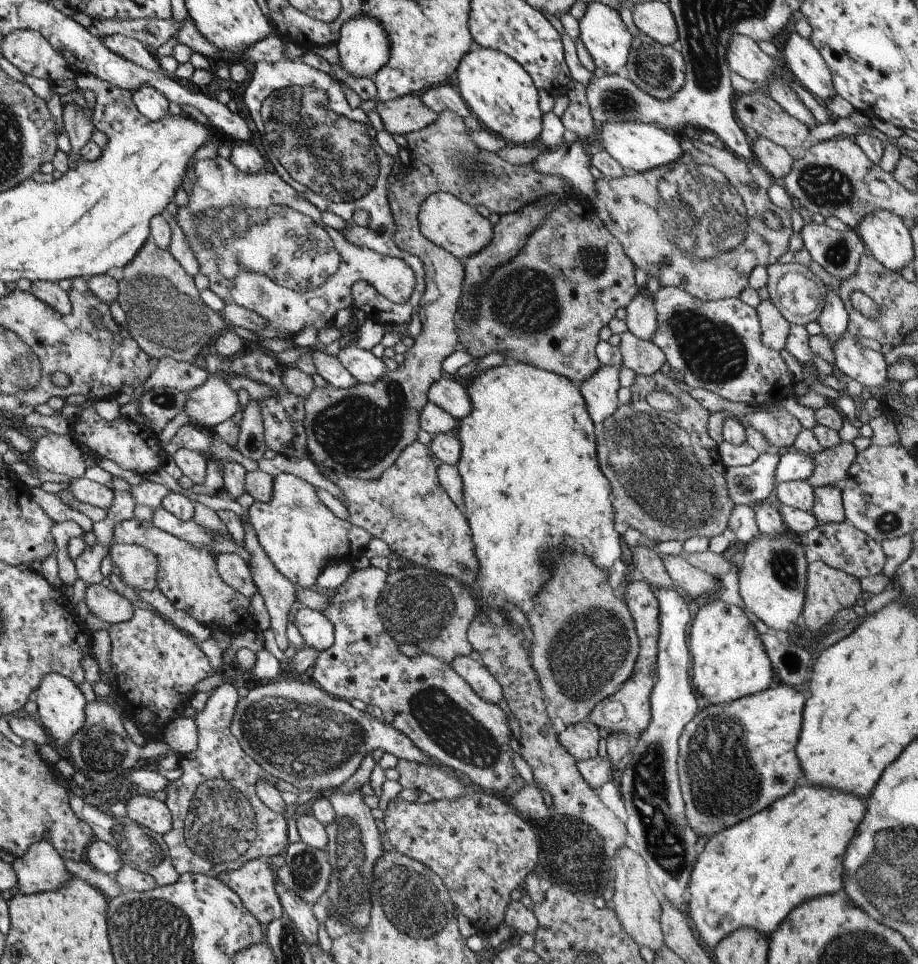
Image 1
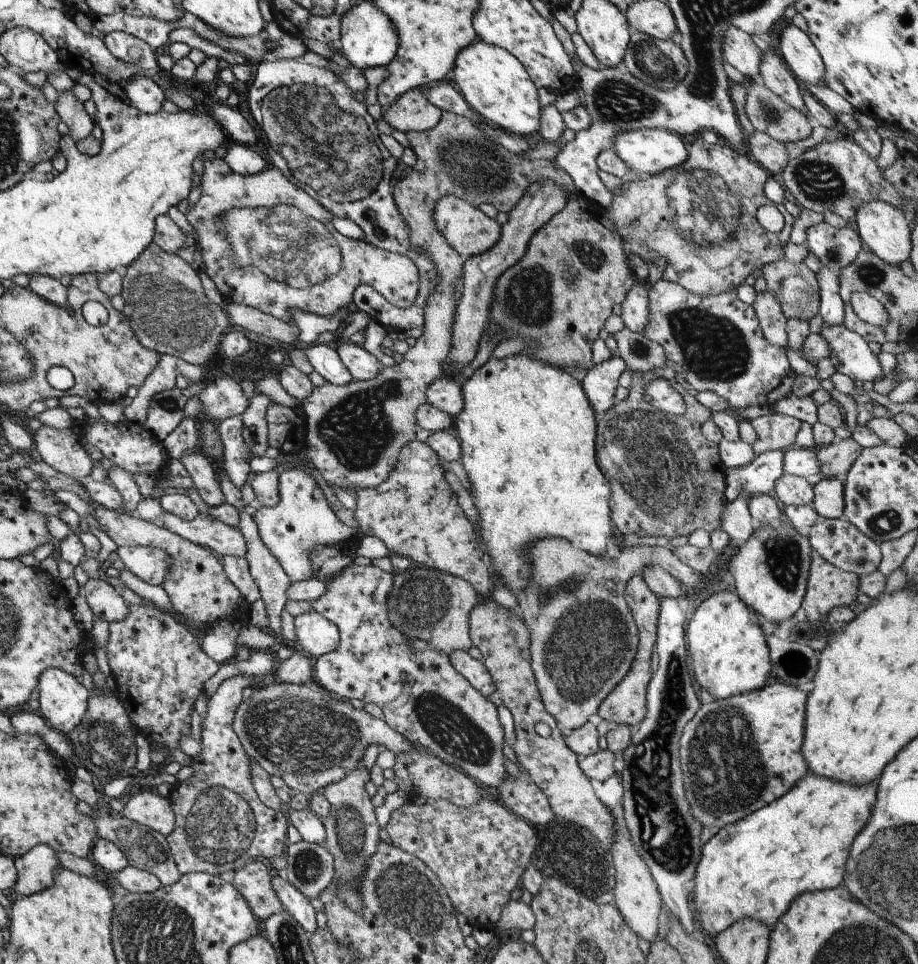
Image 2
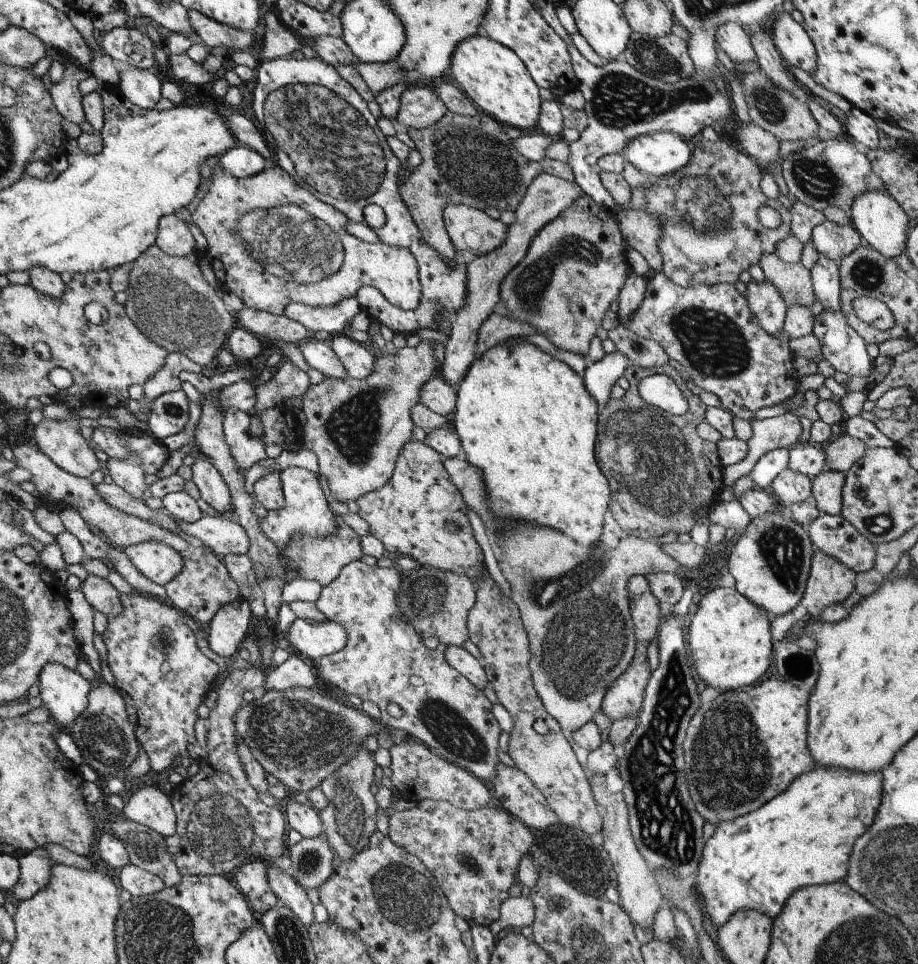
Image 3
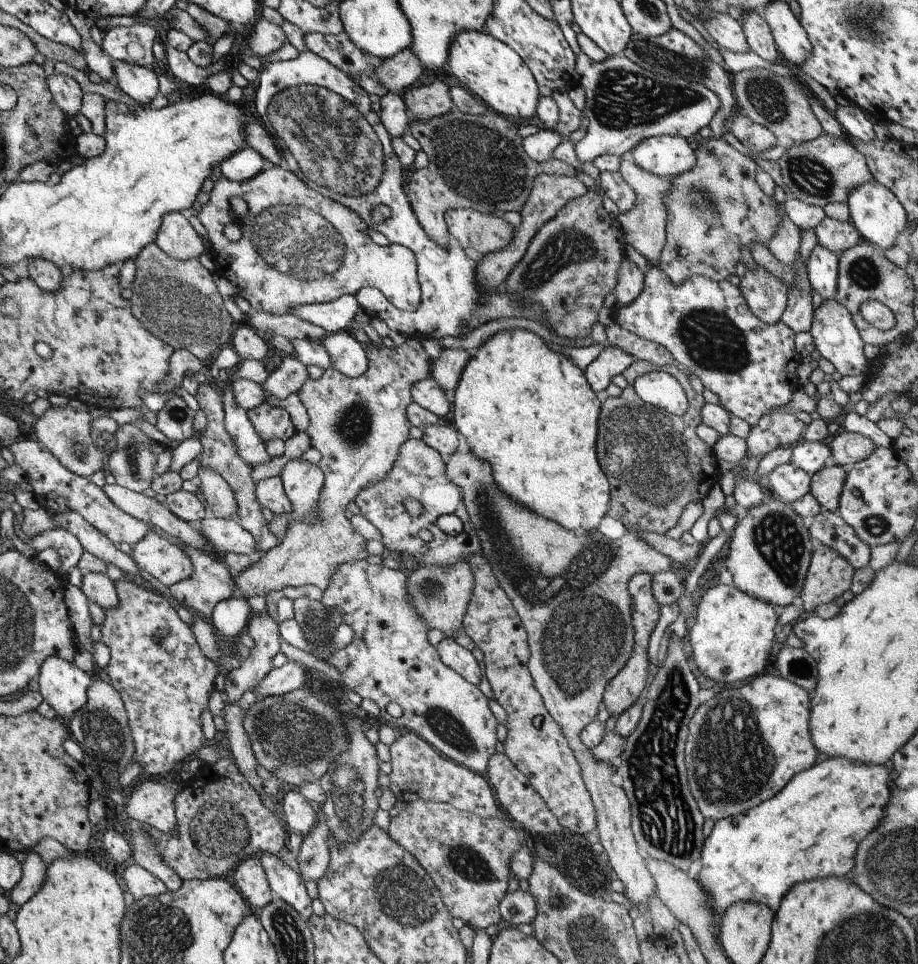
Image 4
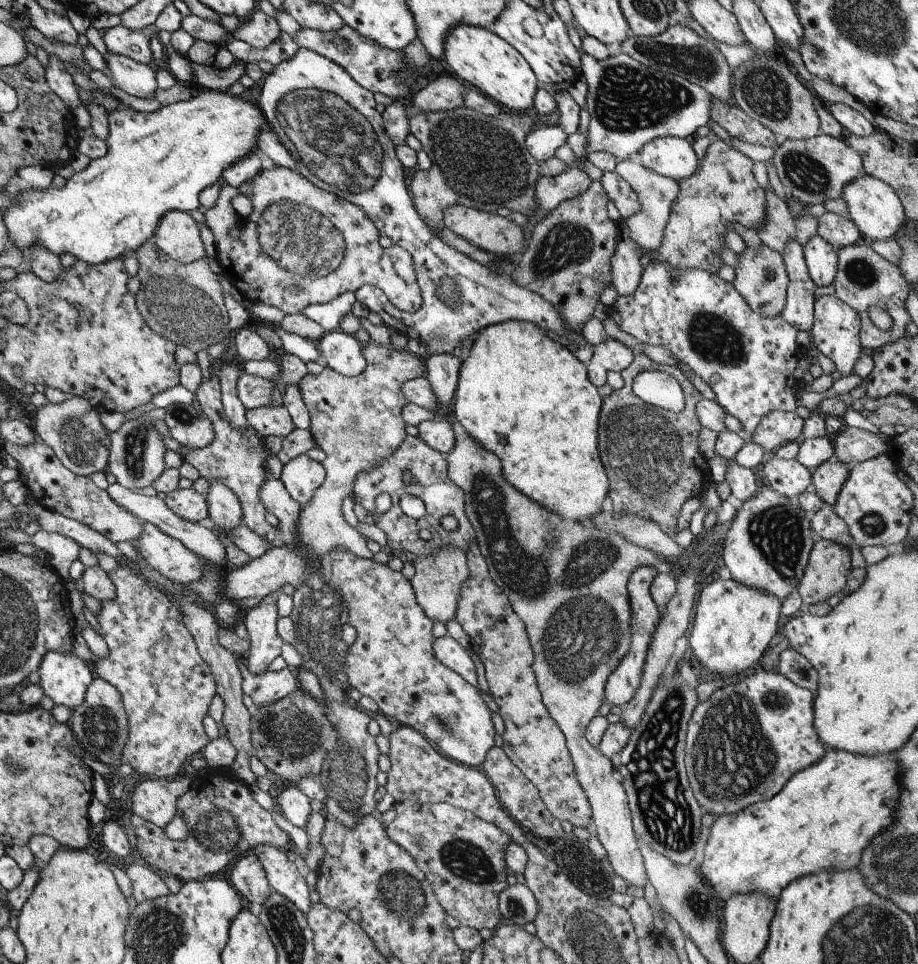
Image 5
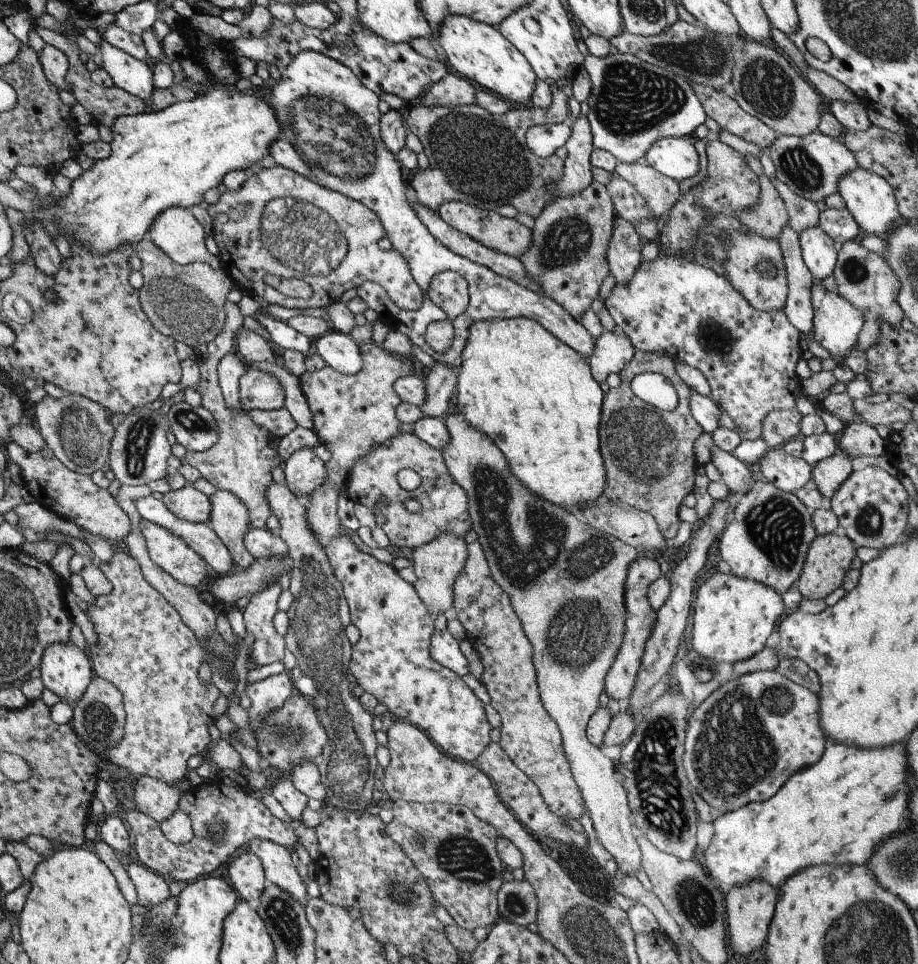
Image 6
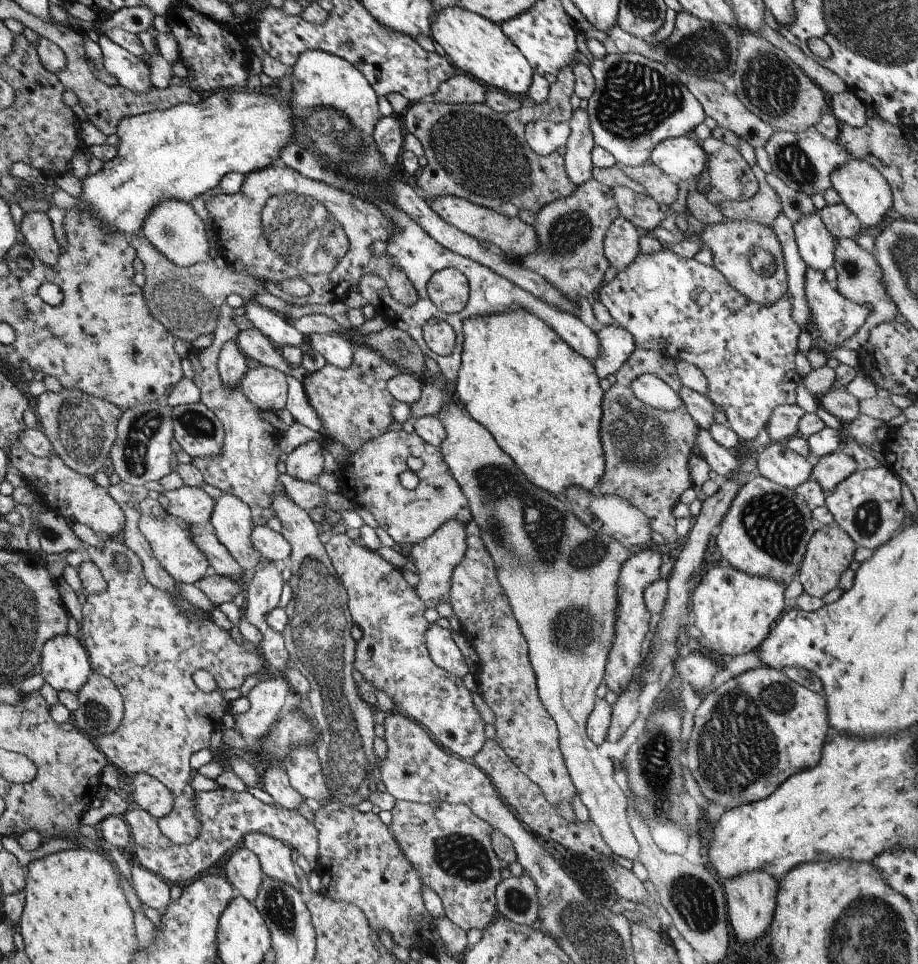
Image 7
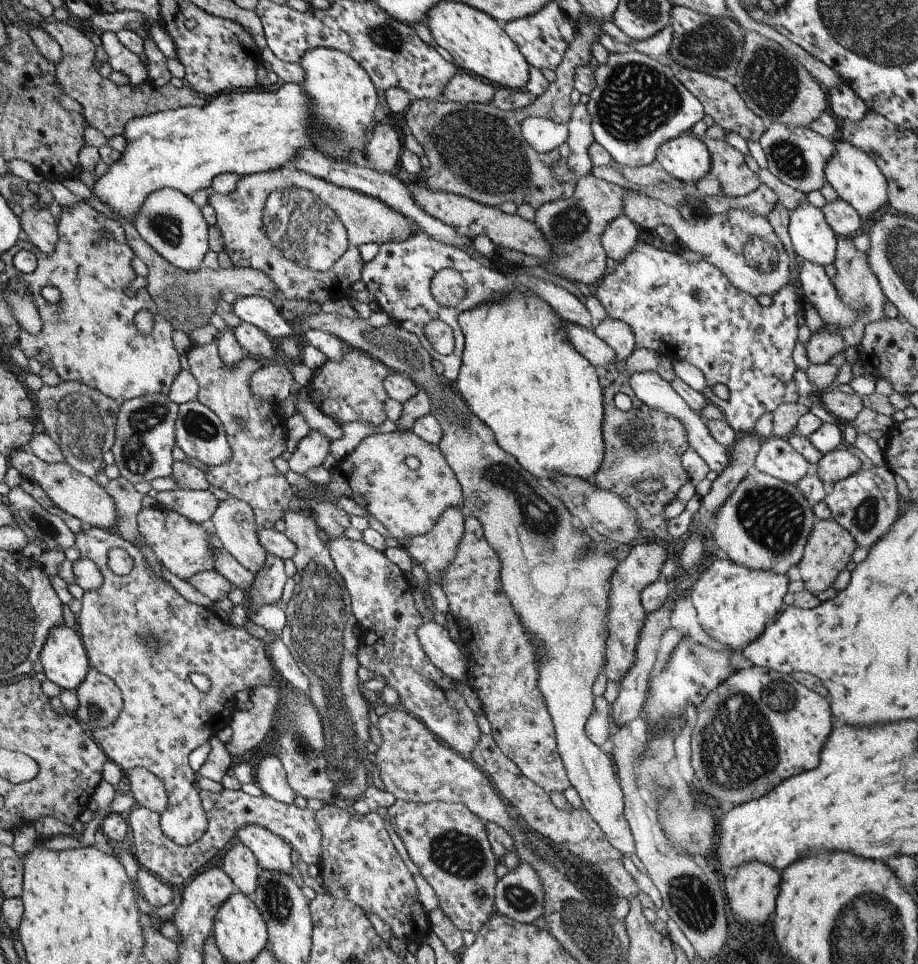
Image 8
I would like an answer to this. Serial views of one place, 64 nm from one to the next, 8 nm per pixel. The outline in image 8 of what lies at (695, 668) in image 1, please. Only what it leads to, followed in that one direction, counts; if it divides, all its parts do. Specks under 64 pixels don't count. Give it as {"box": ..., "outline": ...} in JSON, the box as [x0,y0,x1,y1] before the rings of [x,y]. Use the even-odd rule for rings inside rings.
{"box":[689,555,787,650],"outline":[[[719,555],[689,590],[696,620],[703,632],[729,650],[742,650],[753,642],[775,616],[781,612],[787,592],[787,576],[771,570],[751,570]]]}

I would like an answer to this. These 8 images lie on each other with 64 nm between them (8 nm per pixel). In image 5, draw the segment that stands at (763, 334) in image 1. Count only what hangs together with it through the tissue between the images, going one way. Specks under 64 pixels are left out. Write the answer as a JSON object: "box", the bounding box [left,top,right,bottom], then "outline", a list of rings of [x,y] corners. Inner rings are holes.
{"box":[731,244,788,318],"outline":[[[761,244],[759,250],[744,246],[742,254],[735,254],[736,266],[733,268],[734,279],[731,284],[733,288],[743,297],[747,306],[763,318],[773,318],[783,310],[786,301],[786,286],[788,278],[782,261],[782,257],[773,252],[769,246]]]}

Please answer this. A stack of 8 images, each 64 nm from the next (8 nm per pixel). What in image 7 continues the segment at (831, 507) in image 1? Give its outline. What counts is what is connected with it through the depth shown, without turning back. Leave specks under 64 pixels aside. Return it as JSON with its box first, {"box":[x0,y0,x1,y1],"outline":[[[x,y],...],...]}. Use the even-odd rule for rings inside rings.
{"box":[810,449,857,493],"outline":[[[840,449],[816,459],[812,465],[810,478],[815,480],[825,493],[833,490],[838,482],[855,471],[857,462]]]}

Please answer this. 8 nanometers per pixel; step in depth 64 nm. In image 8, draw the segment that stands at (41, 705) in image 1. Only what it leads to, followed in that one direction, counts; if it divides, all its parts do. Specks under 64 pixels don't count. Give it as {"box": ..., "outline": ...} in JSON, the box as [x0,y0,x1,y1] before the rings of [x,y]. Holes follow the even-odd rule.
{"box":[38,626,89,689],"outline":[[[53,626],[38,656],[45,678],[61,689],[77,688],[89,663],[76,628]]]}

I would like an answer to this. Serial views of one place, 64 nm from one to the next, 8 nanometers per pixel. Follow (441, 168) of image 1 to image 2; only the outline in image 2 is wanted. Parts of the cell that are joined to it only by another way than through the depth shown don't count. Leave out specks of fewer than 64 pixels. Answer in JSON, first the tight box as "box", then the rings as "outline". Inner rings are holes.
{"box":[302,111,576,494],"outline":[[[443,111],[440,120],[431,129],[425,131],[408,131],[404,134],[409,148],[415,153],[415,164],[411,172],[391,188],[392,200],[401,219],[408,227],[408,242],[411,247],[426,253],[438,275],[437,285],[428,295],[424,305],[423,334],[415,340],[413,348],[403,354],[403,360],[391,367],[383,366],[382,370],[371,380],[357,381],[352,379],[347,385],[336,386],[330,383],[314,387],[309,396],[302,402],[302,414],[305,424],[305,452],[308,462],[320,472],[325,480],[352,494],[353,491],[375,487],[386,480],[388,473],[395,467],[399,452],[415,440],[415,412],[426,403],[426,391],[431,382],[444,376],[441,362],[447,361],[452,344],[452,321],[456,308],[456,296],[462,288],[461,258],[443,241],[436,232],[432,222],[433,204],[443,195],[467,202],[473,207],[493,206],[497,212],[509,213],[525,196],[528,187],[544,179],[556,185],[561,191],[576,195],[569,176],[560,170],[552,160],[528,160],[515,156],[492,144],[491,127],[474,115],[473,119],[462,118],[448,111]]]}

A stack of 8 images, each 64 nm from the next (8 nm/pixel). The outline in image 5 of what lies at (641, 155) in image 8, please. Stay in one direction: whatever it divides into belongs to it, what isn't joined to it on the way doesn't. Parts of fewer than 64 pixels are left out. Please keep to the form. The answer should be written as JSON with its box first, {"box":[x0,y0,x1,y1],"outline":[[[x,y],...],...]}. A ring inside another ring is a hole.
{"box":[579,53,710,162],"outline":[[[625,53],[605,60],[594,60],[588,54],[579,54],[579,58],[580,74],[587,83],[585,108],[590,118],[585,155],[603,151],[611,153],[617,162],[624,161],[655,137],[692,139],[695,130],[710,121],[709,93],[682,77],[656,72]]]}

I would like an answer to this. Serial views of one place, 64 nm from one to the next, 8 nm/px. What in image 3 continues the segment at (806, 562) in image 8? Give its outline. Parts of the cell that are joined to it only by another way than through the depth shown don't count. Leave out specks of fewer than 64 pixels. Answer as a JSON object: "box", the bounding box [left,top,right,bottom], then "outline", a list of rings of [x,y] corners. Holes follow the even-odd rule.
{"box":[800,550,855,619],"outline":[[[814,550],[800,603],[810,619],[819,619],[825,606],[842,603],[855,586],[855,573],[829,554]]]}

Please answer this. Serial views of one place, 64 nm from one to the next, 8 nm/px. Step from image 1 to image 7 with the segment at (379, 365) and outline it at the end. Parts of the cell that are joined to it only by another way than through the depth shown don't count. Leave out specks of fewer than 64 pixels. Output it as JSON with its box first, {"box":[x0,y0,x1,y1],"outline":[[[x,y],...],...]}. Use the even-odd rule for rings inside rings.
{"box":[306,334,354,370],"outline":[[[309,334],[306,339],[306,346],[319,352],[326,362],[335,368],[347,370],[351,366],[354,358],[354,343],[334,334]]]}

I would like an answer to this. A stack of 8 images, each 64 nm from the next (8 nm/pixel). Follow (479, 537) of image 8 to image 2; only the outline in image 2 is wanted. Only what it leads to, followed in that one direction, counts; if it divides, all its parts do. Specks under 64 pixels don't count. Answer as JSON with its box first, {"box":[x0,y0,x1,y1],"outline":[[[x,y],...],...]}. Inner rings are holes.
{"box":[468,597,614,861],"outline":[[[491,597],[479,598],[469,614],[468,636],[473,647],[483,657],[483,666],[490,675],[502,705],[513,716],[515,743],[513,752],[528,778],[543,792],[551,812],[568,822],[577,822],[595,837],[604,850],[604,856],[612,861],[609,848],[613,838],[614,818],[593,793],[589,780],[578,768],[576,755],[567,748],[556,721],[544,710],[530,668],[528,631],[519,614],[508,612]],[[542,721],[551,732],[547,738],[535,734],[534,726]]]}

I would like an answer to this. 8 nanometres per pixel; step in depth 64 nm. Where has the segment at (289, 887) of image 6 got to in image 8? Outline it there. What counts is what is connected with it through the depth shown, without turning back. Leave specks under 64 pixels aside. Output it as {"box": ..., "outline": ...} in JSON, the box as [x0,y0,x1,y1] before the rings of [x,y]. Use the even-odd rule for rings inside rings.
{"box":[235,824,291,876],"outline":[[[249,824],[239,828],[235,836],[253,853],[259,868],[277,870],[287,876],[291,874],[291,848],[277,834],[257,824]]]}

